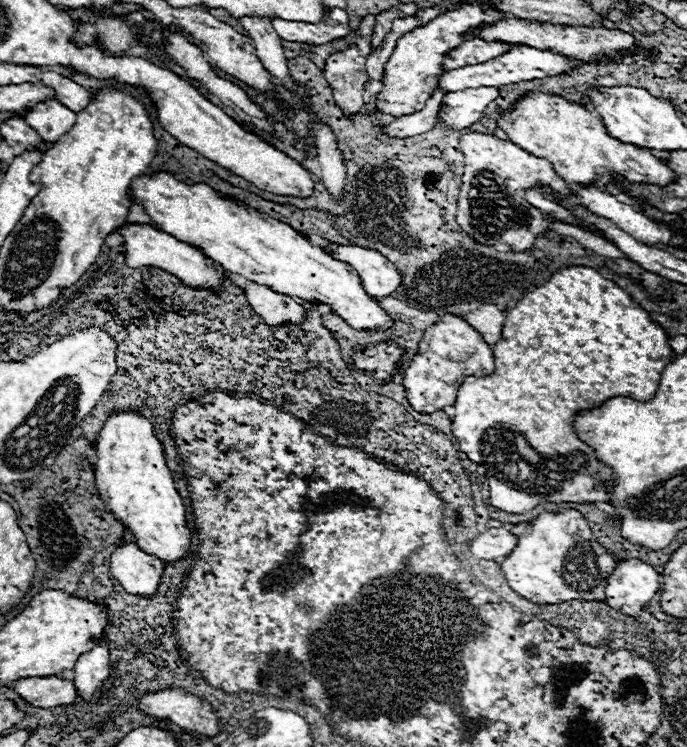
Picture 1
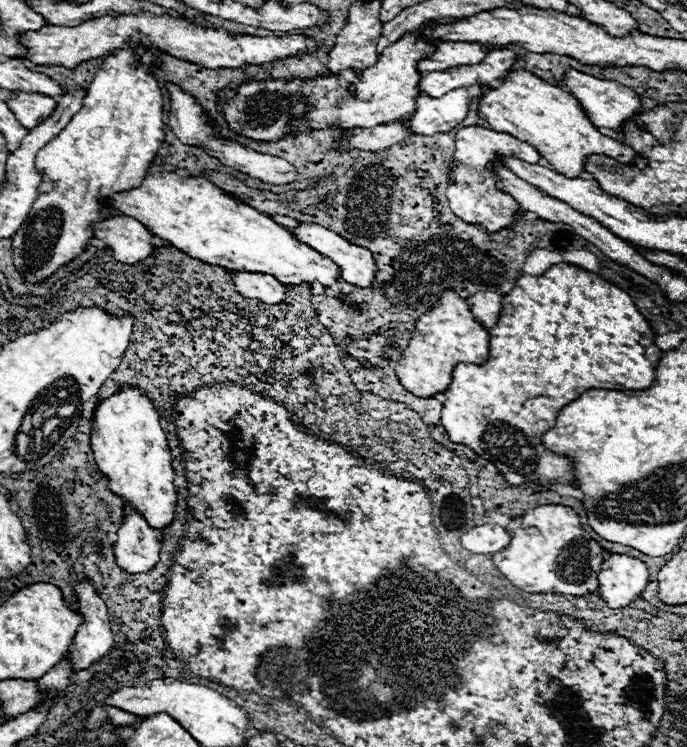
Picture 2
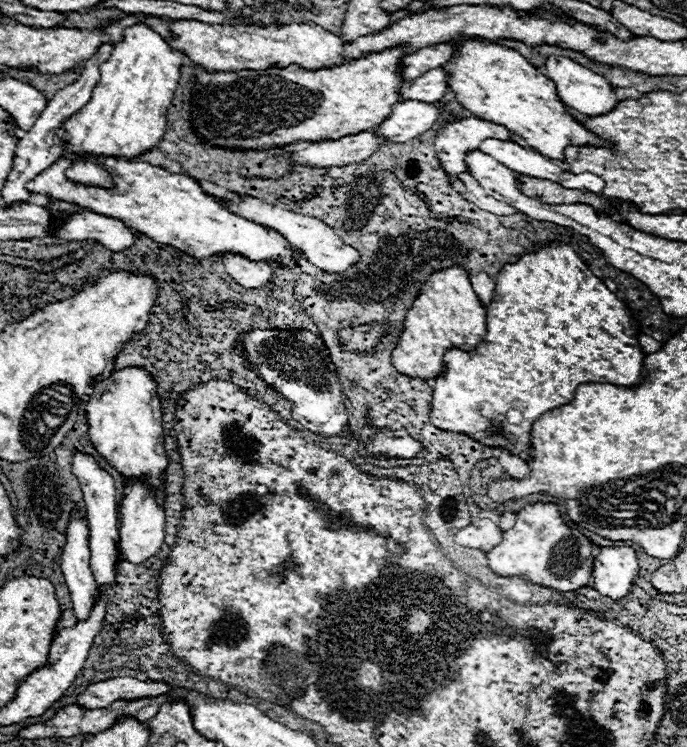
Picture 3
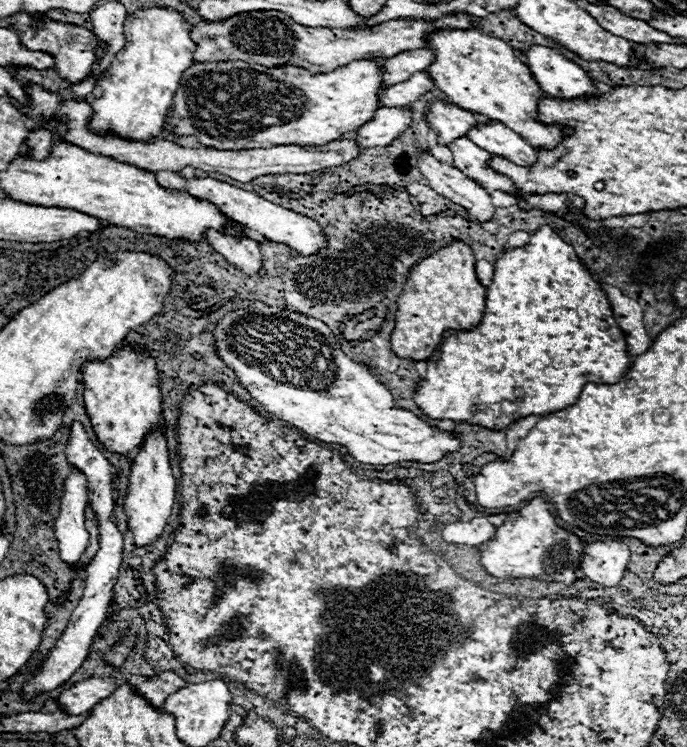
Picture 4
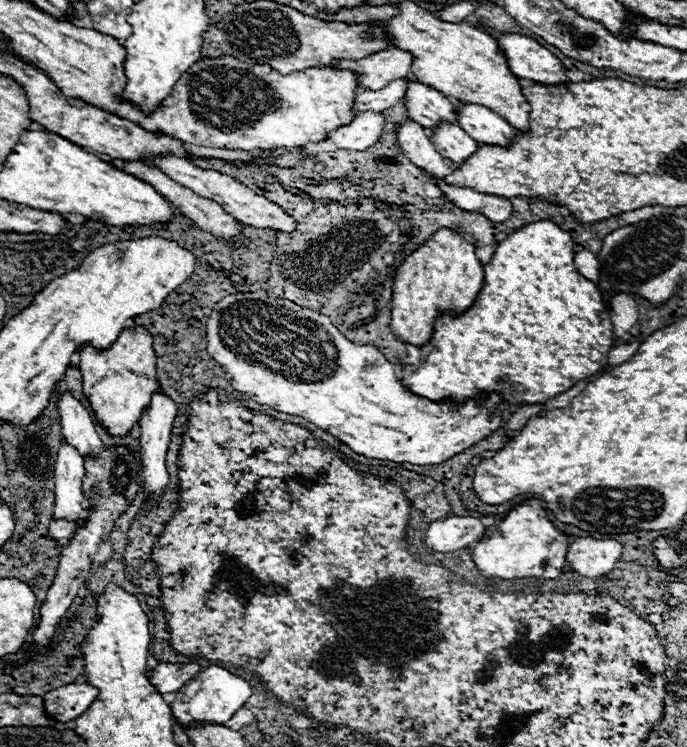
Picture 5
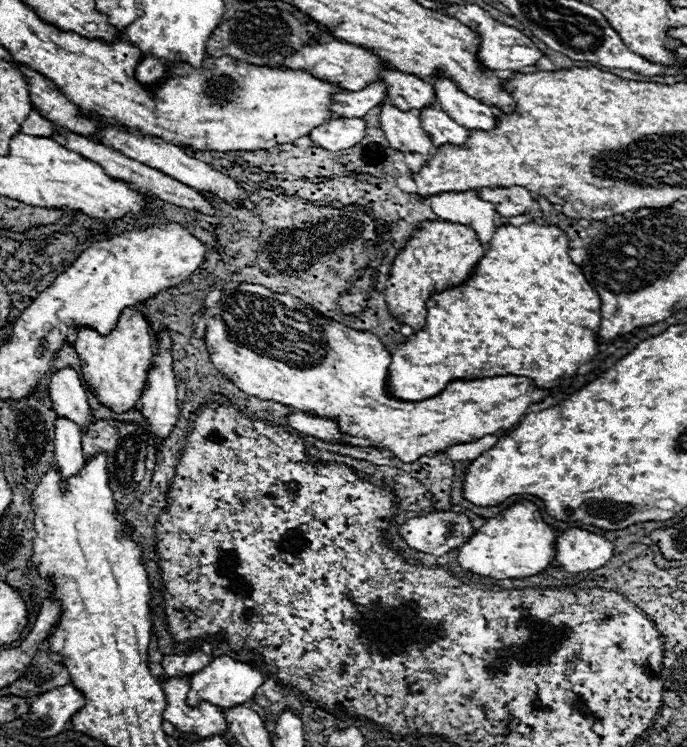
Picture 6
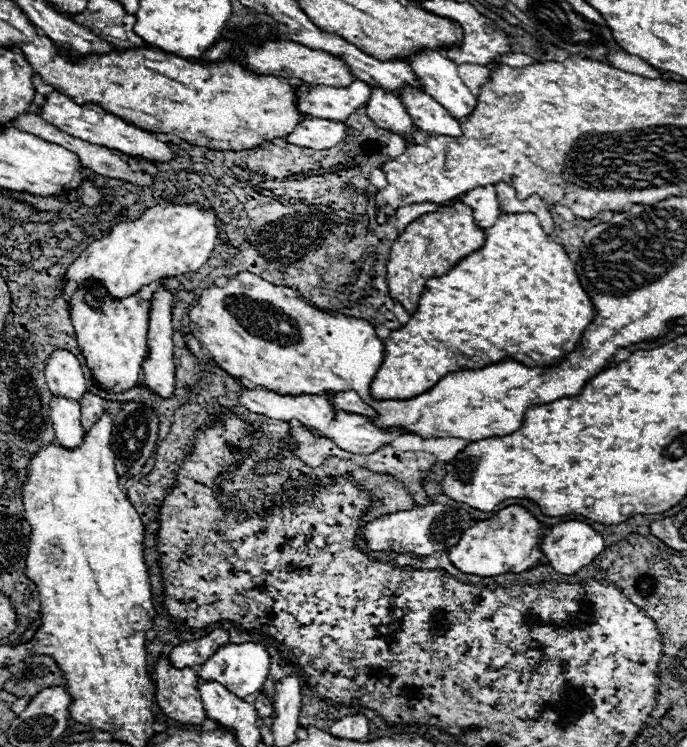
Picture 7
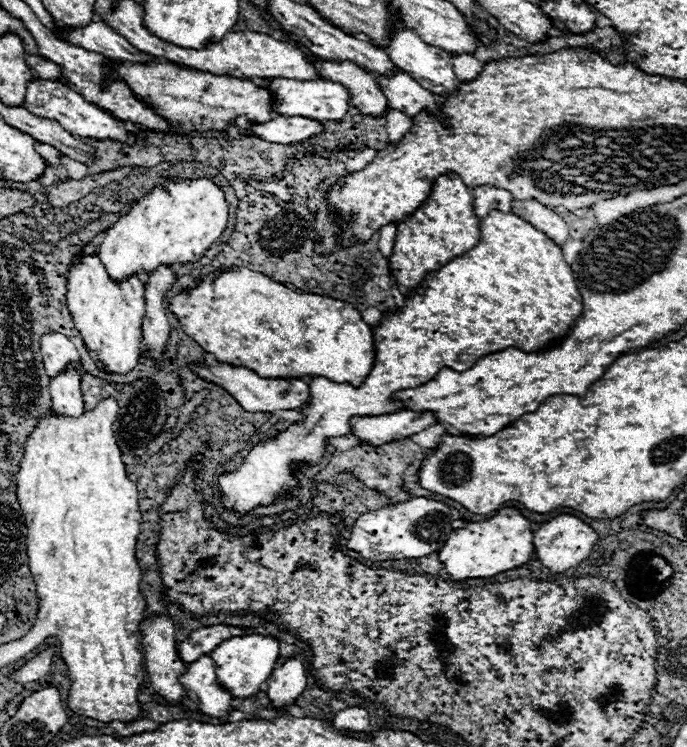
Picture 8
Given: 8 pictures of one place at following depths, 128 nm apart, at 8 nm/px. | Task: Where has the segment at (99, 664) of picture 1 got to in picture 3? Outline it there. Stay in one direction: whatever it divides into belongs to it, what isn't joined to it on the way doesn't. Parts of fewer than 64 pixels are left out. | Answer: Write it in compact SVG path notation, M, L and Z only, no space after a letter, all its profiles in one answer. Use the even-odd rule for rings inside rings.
M74 514L66 532L66 548L60 558L60 566L66 578L66 586L72 600L74 618L78 622L88 620L90 610L100 598L100 588L94 580L90 568L90 548L88 548L88 524Z

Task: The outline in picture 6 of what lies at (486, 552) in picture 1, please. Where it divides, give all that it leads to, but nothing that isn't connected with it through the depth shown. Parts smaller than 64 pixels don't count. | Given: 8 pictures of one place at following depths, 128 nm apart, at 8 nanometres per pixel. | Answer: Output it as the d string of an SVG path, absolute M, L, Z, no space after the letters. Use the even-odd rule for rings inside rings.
M442 510L412 518L402 524L398 532L414 550L432 556L444 556L446 552L466 544L476 530L472 528L468 516Z

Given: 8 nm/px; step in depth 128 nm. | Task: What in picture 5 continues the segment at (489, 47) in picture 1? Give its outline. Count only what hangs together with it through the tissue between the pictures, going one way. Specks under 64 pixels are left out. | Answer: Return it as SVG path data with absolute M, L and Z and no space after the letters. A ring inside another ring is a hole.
M390 48L378 54L372 54L368 58L362 60L338 60L332 66L336 68L348 68L354 74L358 74L358 80L362 86L370 88L370 90L380 90L386 84L398 80L398 78L406 78L412 72L412 54L398 50L398 48Z

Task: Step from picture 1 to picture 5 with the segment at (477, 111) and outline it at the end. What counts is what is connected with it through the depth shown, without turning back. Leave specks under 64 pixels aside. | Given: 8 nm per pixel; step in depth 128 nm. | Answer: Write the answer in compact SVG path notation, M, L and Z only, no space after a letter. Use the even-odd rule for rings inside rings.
M364 112L358 114L352 124L330 132L330 140L342 150L366 150L380 140L384 124L382 112Z

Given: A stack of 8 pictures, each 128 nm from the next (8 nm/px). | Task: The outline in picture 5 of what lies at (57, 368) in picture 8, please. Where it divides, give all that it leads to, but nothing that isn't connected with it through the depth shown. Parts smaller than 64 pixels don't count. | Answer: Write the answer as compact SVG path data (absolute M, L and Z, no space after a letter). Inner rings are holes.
M62 394L58 400L58 410L62 416L62 438L70 442L82 458L98 456L104 446L94 430L94 422L86 408L70 394Z

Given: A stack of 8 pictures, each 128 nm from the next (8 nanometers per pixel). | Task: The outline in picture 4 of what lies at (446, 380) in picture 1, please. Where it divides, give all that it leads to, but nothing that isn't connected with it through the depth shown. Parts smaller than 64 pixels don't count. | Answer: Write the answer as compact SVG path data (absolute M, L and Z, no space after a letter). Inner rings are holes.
M462 242L438 250L434 256L412 266L410 278L398 300L396 328L392 332L392 352L396 356L426 362L442 344L446 330L472 330L480 324L486 308L486 290L474 272L474 254Z

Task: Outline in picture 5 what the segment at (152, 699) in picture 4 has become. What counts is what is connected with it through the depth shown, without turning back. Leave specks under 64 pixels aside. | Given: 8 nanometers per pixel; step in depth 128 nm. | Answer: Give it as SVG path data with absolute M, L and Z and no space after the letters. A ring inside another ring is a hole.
M158 664L150 672L150 684L164 696L170 692L178 692L188 680L198 674L198 664Z

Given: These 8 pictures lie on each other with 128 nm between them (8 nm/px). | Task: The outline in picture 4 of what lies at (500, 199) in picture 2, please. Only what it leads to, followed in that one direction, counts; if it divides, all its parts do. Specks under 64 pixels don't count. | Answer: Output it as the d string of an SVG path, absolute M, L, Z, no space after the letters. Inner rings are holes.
M436 102L428 110L428 124L434 130L438 144L448 146L448 144L452 144L452 140L466 136L468 128L474 128L480 122L468 110L462 110L454 104Z

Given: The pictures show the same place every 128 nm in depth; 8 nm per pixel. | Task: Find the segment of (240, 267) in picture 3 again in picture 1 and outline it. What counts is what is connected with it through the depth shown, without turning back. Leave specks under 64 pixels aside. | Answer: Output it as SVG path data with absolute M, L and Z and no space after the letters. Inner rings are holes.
M250 282L244 290L250 306L258 312L258 316L268 326L282 326L282 324L302 324L306 310L290 296L282 296L272 292L270 288Z

